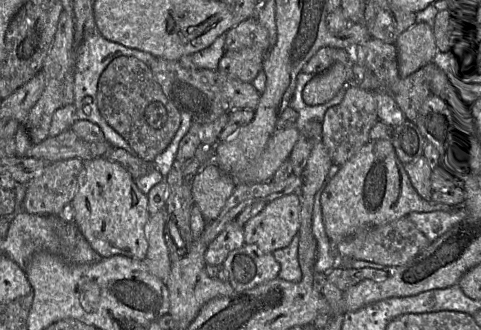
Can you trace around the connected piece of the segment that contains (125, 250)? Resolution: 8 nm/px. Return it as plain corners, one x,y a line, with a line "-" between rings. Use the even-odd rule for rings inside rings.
104,156
84,162
67,215
74,220
89,245
102,258
120,255
143,261
148,250
145,235
145,225
150,217
147,195
139,190
135,180
119,163
110,161

